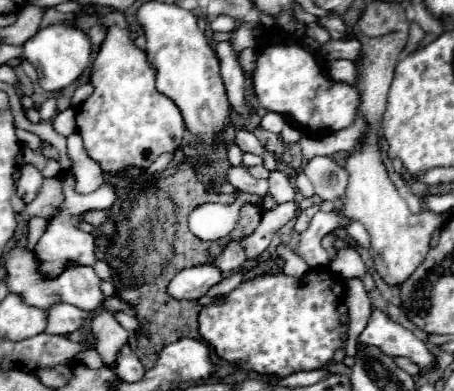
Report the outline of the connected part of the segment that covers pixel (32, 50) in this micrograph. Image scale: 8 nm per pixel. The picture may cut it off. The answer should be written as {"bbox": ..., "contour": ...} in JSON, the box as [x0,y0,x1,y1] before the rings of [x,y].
{"bbox":[23,22,91,92],"contour":[[[57,22],[41,28],[23,44],[23,58],[39,70],[39,86],[47,92],[59,92],[79,78],[79,74],[91,64],[91,40],[87,34],[69,22]]]}

